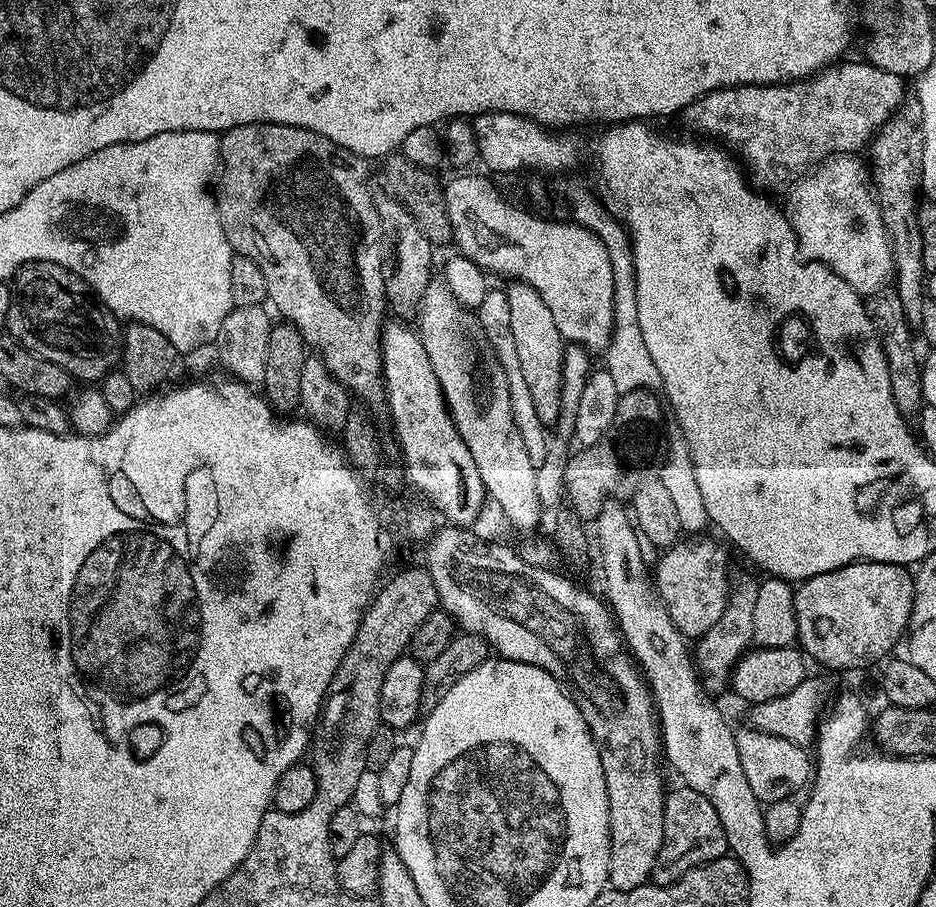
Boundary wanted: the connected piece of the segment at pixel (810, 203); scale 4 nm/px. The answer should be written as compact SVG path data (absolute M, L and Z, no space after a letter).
M837 154L821 163L814 174L805 175L791 185L786 203L786 215L796 235L796 245L805 260L824 264L842 282L849 284L861 298L871 298L893 279L892 244L882 222L880 207L876 204L876 193L870 179L869 169L856 154Z

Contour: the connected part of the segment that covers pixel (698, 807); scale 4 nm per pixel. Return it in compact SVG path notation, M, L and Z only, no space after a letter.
M683 786L669 791L664 797L665 822L664 837L661 849L654 862L651 883L674 884L686 873L701 868L729 851L728 839L722 830L722 822L718 822L718 814L714 806L702 798L694 790Z

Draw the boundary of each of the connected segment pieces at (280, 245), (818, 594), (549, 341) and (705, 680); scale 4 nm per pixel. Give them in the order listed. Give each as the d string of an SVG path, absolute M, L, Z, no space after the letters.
M247 124L246 126L238 126L237 128L229 128L227 132L220 136L220 158L219 163L222 167L218 172L218 180L220 176L220 189L215 189L214 195L216 198L216 209L220 215L220 221L222 222L222 230L226 230L226 238L232 244L233 253L250 258L254 262L258 262L258 270L262 270L262 274L266 274L266 286L268 287L268 300L271 303L276 303L276 308L281 312L283 319L287 323L292 324L300 333L304 339L305 345L309 349L315 350L320 359L330 370L330 374L334 374L334 378L338 382L342 382L344 387L348 389L349 393L361 396L359 398L365 405L375 406L380 400L385 399L386 393L384 390L384 363L382 362L382 354L380 353L380 334L386 323L386 315L384 316L384 308L386 312L386 297L384 294L384 281L386 279L386 264L384 268L384 248L380 245L382 241L382 229L380 226L380 215L376 209L376 201L374 199L374 192L368 189L368 164L369 161L363 156L354 154L350 150L346 150L342 146L338 146L334 142L330 142L330 138L326 138L322 134L318 134L314 130L309 128L299 128L298 126L290 126L289 124Z
M866 560L847 564L833 572L823 572L803 581L795 589L799 647L811 659L813 656L818 663L825 664L828 668L864 668L875 660L883 661L889 655L887 652L899 642L900 635L902 640L909 631L908 619L912 613L914 598L913 579L913 573L903 564Z
M519 282L509 283L506 288L506 304L510 306L510 330L514 342L514 350L518 358L518 366L522 370L522 378L526 378L526 387L530 389L530 399L534 401L534 414L544 425L555 425L559 417L560 387L562 386L562 362L564 361L564 350L566 341L561 336L558 326L554 326L554 314L550 314L546 302L542 302L542 294L534 290L534 286L521 284Z
M740 580L731 585L728 594L728 608L706 630L706 634L699 637L694 644L694 663L696 671L700 677L701 684L709 693L717 694L729 683L732 670L736 666L737 660L749 651L754 634L754 605L758 602L758 583L753 580Z

